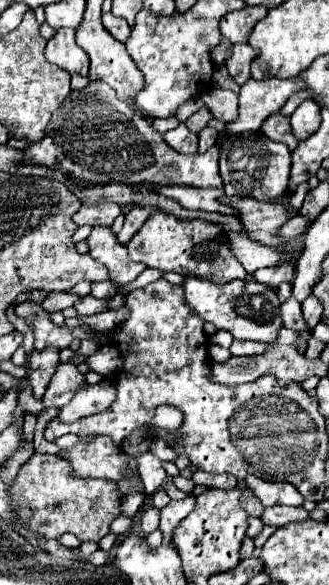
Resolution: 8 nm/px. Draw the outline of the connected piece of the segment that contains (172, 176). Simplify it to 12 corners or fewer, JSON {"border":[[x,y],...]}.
{"border":[[105,82],[23,150],[79,182],[223,188],[219,148],[179,154]]}

